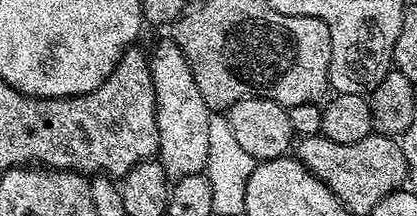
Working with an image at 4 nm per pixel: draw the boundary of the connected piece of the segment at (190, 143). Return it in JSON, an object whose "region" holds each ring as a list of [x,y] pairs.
{"region":[[[173,40],[159,42],[150,47],[149,61],[155,93],[155,115],[159,153],[157,161],[163,166],[168,179],[178,180],[185,176],[204,173],[209,156],[209,120],[212,111],[207,109],[201,97],[201,88],[193,80],[191,65]]]}

